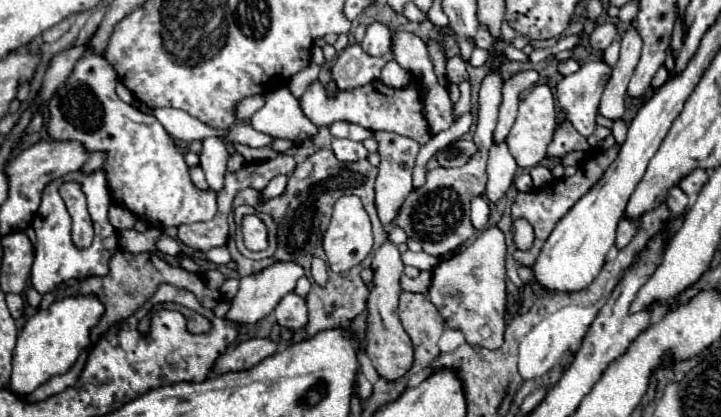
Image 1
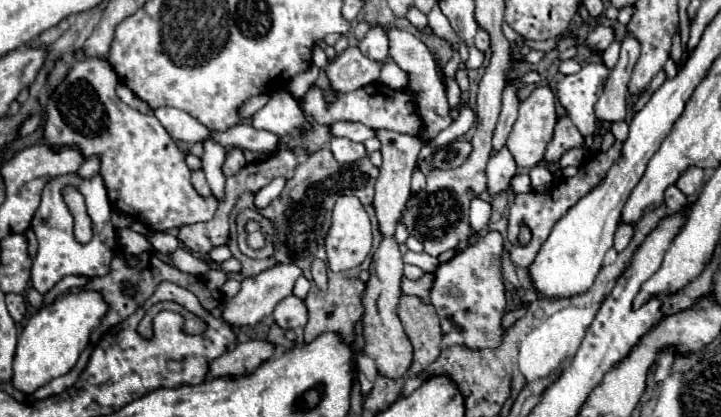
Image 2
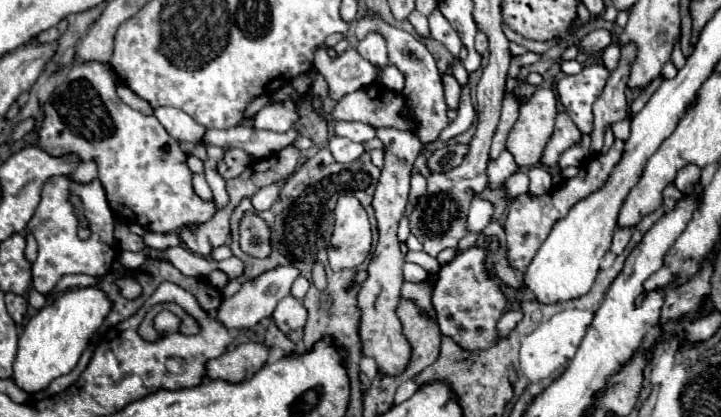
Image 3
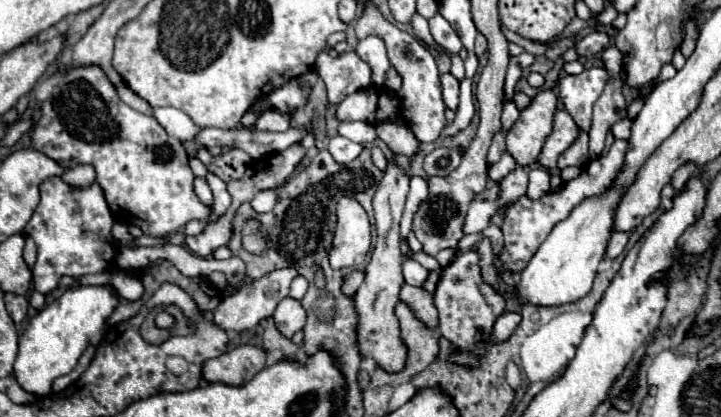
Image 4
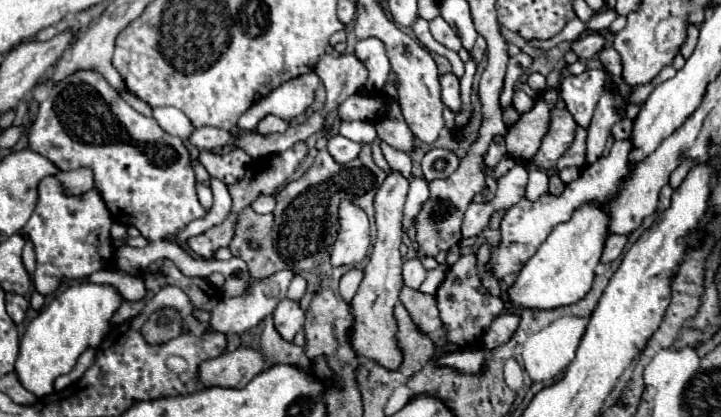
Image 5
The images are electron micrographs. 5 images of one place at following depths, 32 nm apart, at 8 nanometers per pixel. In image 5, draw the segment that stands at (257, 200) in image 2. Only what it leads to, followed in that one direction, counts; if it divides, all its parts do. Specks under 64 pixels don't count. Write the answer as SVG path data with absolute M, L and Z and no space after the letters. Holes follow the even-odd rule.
M262 196L260 200L256 200L256 204L252 204L252 210L256 214L268 214L274 210L274 196Z

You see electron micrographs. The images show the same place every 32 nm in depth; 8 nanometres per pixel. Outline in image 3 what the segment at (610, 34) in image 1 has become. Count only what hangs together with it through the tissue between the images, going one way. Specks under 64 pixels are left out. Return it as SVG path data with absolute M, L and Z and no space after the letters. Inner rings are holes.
M594 30L594 32L590 32L590 34L580 42L580 48L582 48L586 54L598 54L598 52L602 52L610 42L612 42L612 38L610 38L610 32L608 32L608 30Z

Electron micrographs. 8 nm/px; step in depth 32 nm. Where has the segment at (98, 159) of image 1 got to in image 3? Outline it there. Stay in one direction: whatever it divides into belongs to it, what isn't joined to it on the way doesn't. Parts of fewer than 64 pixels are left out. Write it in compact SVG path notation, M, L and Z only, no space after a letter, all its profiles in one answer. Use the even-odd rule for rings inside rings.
M82 162L82 164L78 164L78 168L72 174L68 174L68 178L74 180L74 182L80 182L80 184L88 184L96 178L96 174L98 172L96 172L94 162Z

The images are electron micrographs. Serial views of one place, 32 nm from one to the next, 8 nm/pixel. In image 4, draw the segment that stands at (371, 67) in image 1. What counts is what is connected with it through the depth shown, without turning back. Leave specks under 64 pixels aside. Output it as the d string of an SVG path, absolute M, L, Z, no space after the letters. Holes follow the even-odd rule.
M322 52L316 60L314 70L324 80L328 90L328 104L340 104L346 96L362 90L370 84L372 70L356 52L344 52L332 58Z

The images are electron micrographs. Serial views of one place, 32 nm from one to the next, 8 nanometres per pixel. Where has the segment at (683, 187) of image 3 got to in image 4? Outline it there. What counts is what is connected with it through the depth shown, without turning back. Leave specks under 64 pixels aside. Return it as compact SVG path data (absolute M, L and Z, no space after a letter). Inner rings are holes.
M686 162L686 164L682 164L676 172L674 172L674 176L672 176L672 186L674 186L674 190L680 190L684 184L686 184L686 180L692 176L696 172L696 164L694 162Z

